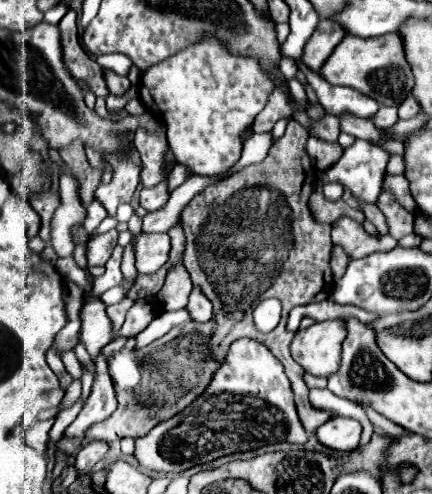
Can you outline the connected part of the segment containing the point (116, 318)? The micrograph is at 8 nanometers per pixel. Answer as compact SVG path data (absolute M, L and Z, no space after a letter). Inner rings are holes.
M124 297L120 303L106 307L106 313L108 313L108 317L110 317L112 323L114 323L114 331L118 331L118 329L122 327L124 315L126 315L126 311L128 311L132 305L134 305L134 301L132 301L130 297Z

